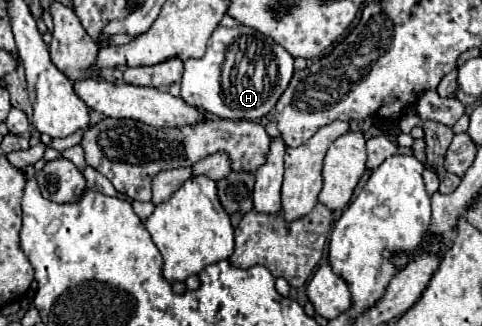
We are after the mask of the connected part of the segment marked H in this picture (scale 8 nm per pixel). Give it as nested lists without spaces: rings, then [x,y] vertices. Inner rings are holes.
[[[219,25],[207,43],[207,53],[199,59],[191,57],[185,61],[181,99],[215,117],[259,121],[277,105],[279,97],[283,95],[283,91],[291,81],[291,75],[293,75],[293,57],[271,37],[265,37],[263,33],[245,25],[235,25],[235,27]],[[235,41],[251,41],[249,73],[245,77],[241,73],[233,73],[229,75],[229,81],[225,81],[223,65],[225,65],[225,57],[229,55],[227,49]]]

